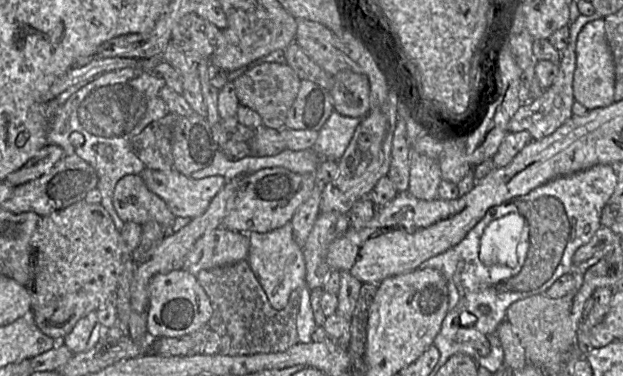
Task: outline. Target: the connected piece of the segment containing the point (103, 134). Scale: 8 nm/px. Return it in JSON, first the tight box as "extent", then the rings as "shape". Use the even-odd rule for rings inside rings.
{"extent":[47,68,170,232],"shape":[[[136,68],[105,73],[72,94],[49,124],[47,144],[60,146],[65,156],[78,155],[95,169],[98,176],[97,188],[102,196],[100,204],[110,214],[119,232],[126,223],[120,219],[114,208],[114,189],[122,177],[138,175],[146,168],[131,150],[130,140],[150,123],[170,113],[159,96],[160,89],[165,85],[166,82],[161,76]],[[73,132],[84,136],[82,145],[76,147],[71,143],[70,135]],[[98,144],[111,146],[114,150],[113,157],[108,159],[97,153],[95,148]]]}

